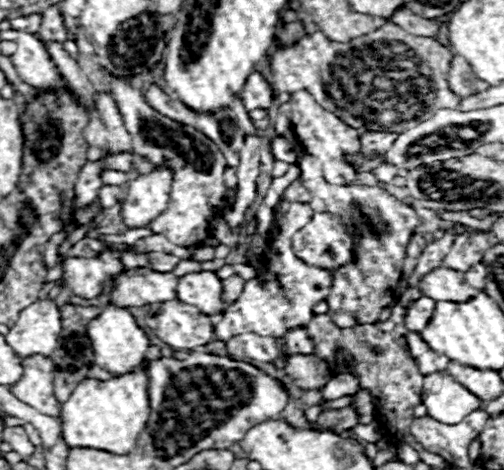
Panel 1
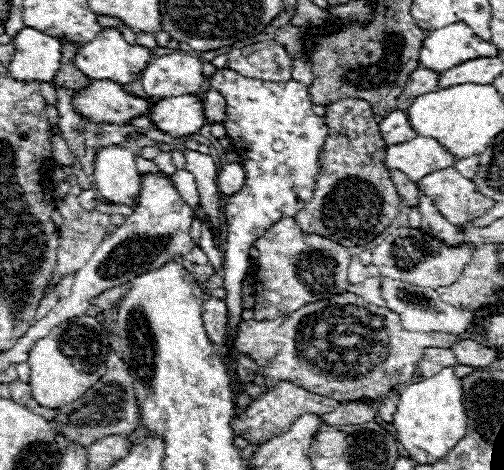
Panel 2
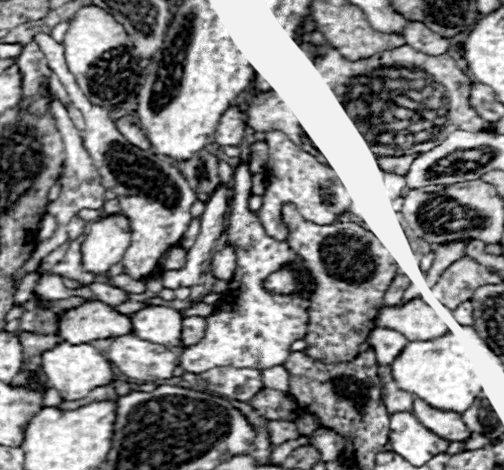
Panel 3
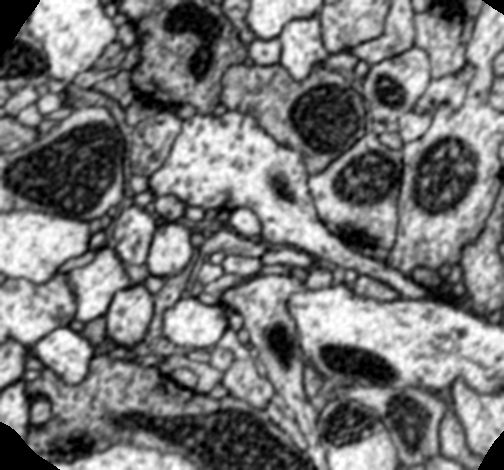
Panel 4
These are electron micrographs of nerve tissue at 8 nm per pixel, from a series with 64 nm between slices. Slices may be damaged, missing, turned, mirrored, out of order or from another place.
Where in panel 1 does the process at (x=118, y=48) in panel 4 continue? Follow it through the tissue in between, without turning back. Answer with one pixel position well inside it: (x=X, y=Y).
(x=335, y=420)

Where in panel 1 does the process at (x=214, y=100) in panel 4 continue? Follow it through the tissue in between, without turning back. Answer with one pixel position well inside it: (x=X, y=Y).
(x=380, y=352)

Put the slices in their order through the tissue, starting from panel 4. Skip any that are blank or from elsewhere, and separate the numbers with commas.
4, 2, 3, 1

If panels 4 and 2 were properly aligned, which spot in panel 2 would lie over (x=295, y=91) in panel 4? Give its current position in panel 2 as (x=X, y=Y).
(x=367, y=171)

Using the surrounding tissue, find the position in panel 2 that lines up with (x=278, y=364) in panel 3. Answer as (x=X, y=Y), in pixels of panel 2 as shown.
(x=300, y=87)

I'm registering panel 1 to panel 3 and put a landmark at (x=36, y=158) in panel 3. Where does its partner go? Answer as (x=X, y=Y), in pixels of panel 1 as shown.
(x=64, y=127)

